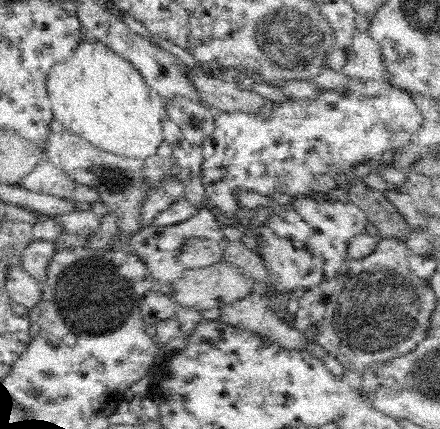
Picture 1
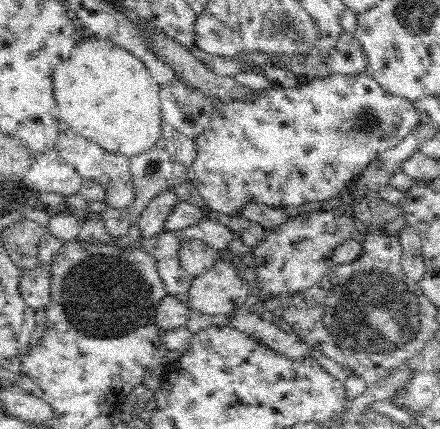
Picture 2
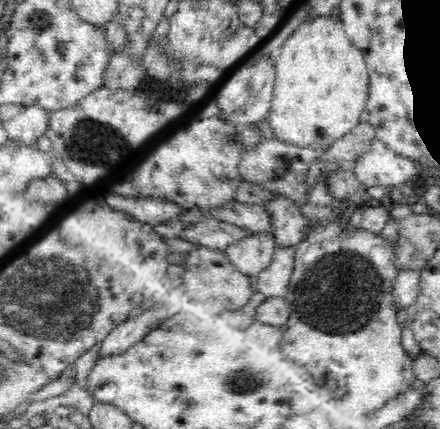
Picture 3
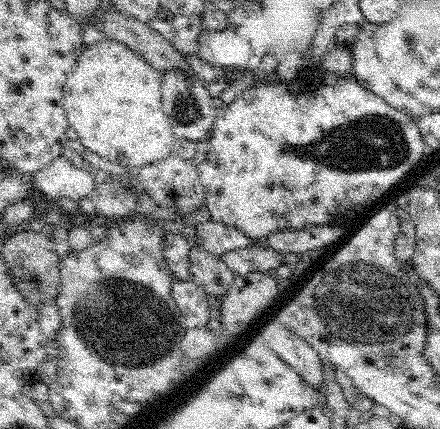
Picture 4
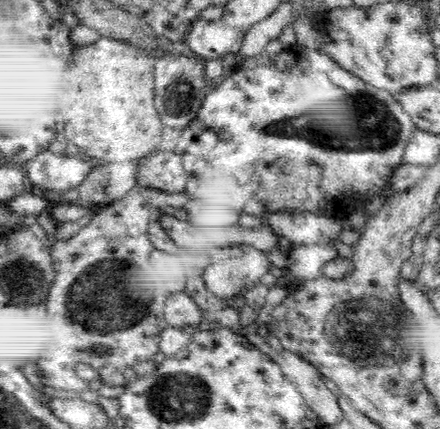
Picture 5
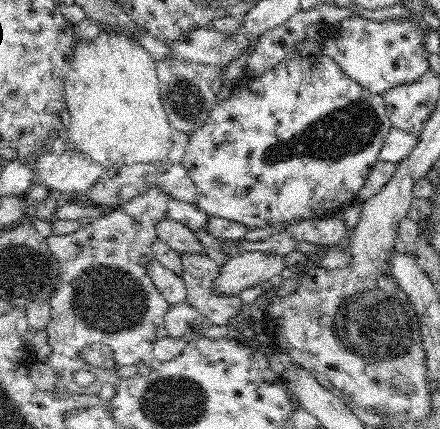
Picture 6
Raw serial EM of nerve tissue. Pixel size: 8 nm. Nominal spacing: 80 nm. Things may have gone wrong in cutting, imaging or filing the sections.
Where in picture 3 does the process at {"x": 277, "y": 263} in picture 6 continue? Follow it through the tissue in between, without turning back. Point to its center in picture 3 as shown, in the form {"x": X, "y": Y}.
{"x": 220, "y": 288}

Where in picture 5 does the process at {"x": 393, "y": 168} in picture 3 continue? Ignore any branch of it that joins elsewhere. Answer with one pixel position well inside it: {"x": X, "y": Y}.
{"x": 50, "y": 171}

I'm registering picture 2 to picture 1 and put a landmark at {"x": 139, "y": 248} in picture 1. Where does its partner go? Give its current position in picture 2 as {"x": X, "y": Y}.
{"x": 147, "y": 251}

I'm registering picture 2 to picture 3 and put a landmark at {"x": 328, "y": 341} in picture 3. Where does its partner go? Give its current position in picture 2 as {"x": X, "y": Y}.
{"x": 117, "y": 347}

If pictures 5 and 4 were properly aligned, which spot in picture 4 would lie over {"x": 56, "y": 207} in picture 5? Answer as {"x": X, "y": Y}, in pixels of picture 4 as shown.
{"x": 68, "y": 214}

